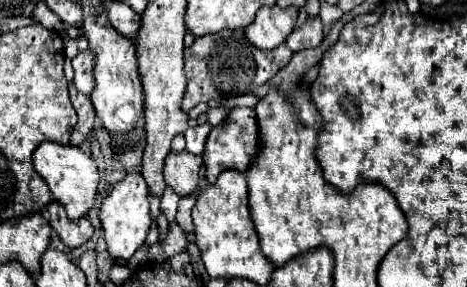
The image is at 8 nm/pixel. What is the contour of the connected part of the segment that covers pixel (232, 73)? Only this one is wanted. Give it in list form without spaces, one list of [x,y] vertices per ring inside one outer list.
[[[225,29],[213,35],[203,35],[195,39],[195,43],[185,49],[185,75],[187,75],[187,91],[181,103],[181,109],[189,113],[197,103],[209,103],[211,99],[235,97],[253,91],[255,87],[273,79],[291,59],[291,49],[281,45],[269,51],[257,51],[241,29]]]

